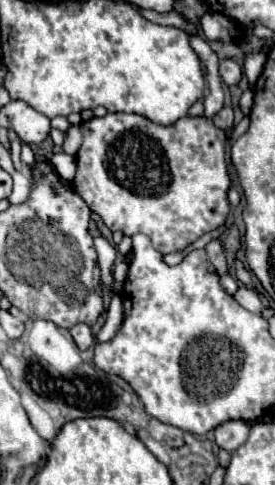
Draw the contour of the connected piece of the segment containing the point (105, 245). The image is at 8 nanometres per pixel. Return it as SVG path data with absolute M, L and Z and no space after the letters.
M95 236L95 250L99 254L99 268L101 268L101 280L105 286L113 284L113 276L111 276L111 266L117 258L117 250L103 238L103 236Z

